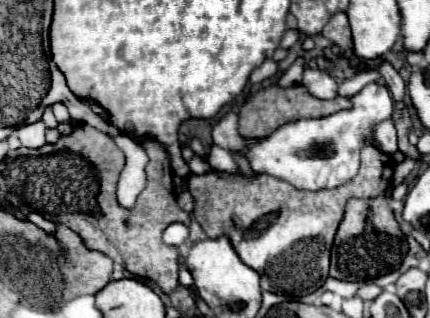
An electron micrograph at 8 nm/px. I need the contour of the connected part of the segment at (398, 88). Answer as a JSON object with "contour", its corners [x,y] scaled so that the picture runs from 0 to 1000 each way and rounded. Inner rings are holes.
{"contour":[[[888,192],[884,211],[879,211],[879,223],[884,223],[884,236],[893,242],[893,255],[898,255],[902,280],[907,280],[907,292],[912,292],[912,305],[916,305],[916,318],[921,318],[921,336],[935,343],[935,336],[940,336],[935,311],[940,311],[940,286],[944,286],[940,248],[930,242],[930,230],[926,230],[902,192]]]}

